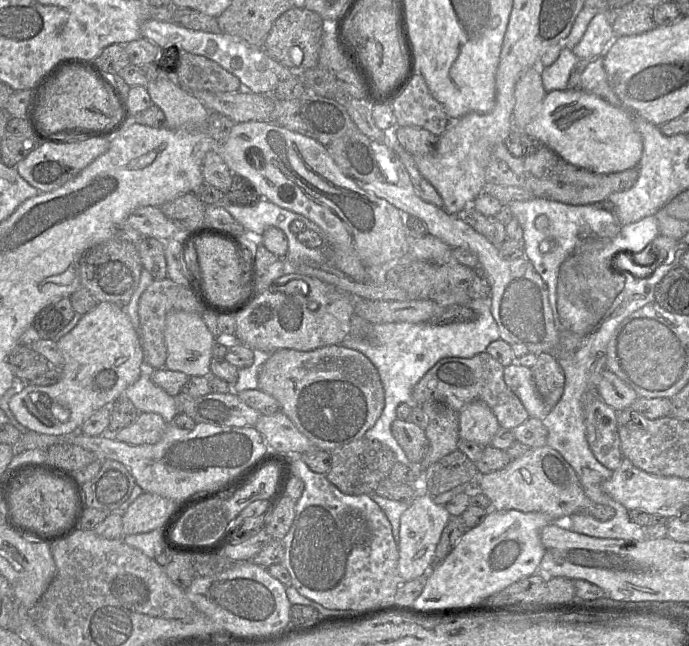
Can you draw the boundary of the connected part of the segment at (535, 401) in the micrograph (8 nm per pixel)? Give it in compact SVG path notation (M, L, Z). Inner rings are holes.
M516 362L504 368L504 381L520 399L530 418L543 420L550 411L537 393L531 369Z

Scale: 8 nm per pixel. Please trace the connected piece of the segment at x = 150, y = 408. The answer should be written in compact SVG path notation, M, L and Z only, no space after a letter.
M144 360L140 368L137 381L128 386L122 394L125 394L140 412L158 413L167 423L172 423L178 413L174 397L152 381L154 369Z

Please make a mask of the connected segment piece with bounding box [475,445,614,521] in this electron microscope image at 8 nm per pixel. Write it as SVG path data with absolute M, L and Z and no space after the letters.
M548 445L530 448L524 455L513 459L505 468L490 474L478 475L476 484L486 495L494 510L541 512L553 520L586 514L599 521L614 516L614 510L591 501L583 491L577 474L563 456Z

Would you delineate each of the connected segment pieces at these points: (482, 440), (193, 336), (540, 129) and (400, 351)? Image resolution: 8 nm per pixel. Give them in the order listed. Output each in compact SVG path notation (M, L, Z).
M482 401L471 402L460 411L460 439L472 441L486 447L499 428L495 414Z
M170 311L166 316L164 339L167 348L165 368L180 371L188 376L209 376L210 362L213 358L215 337L202 319L202 314Z
M582 89L553 90L553 91L547 92L543 100L541 110L538 113L538 115L530 123L528 123L523 130L513 129L513 131L521 131L527 134L528 136L530 136L531 138L537 138L541 140L546 147L553 150L558 156L560 156L566 162L578 168L586 169L590 172L599 173L599 174L616 173L616 172L626 171L632 168L637 168L643 153L643 140L639 132L635 129L634 116L623 107L614 106L608 101L606 101L605 99L603 99L602 97L596 94L584 91Z
M470 299L467 305L473 309L478 318L472 322L462 322L447 325L435 325L429 322L423 323L410 323L410 322L397 322L397 323L385 323L375 324L372 326L372 338L354 338L350 334L340 344L343 347L357 350L363 353L377 368L381 382L383 384L385 393L385 406L383 412L375 425L370 428L365 436L368 439L377 440L387 447L389 447L395 454L398 462L417 469L417 465L414 465L406 456L401 446L396 441L391 432L392 422L397 419L396 409L402 403L412 403L412 391L415 385L420 379L441 359L450 357L459 358L472 358L477 354L485 352L487 347L494 341L500 339L500 332L498 325L491 313L491 304L486 299Z

